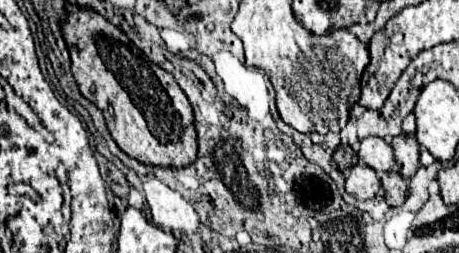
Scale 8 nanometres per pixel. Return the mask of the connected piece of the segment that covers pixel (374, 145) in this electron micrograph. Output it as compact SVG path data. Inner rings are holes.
M369 136L361 142L361 150L359 150L359 162L367 164L369 168L373 168L377 174L383 172L391 172L395 170L395 156L393 156L393 148L391 144L387 144L383 138L377 136Z

